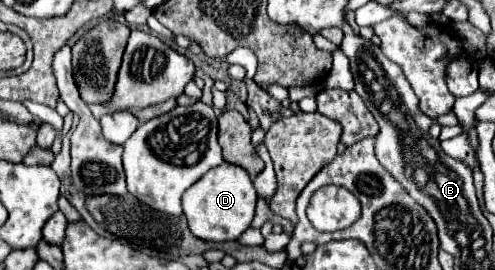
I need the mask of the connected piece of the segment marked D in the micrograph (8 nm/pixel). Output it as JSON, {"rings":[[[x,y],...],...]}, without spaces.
{"rings":[[[229,162],[209,170],[201,180],[197,180],[185,194],[183,194],[183,212],[189,222],[189,230],[209,242],[227,242],[237,240],[249,226],[255,216],[257,192],[249,178],[249,174]]]}

